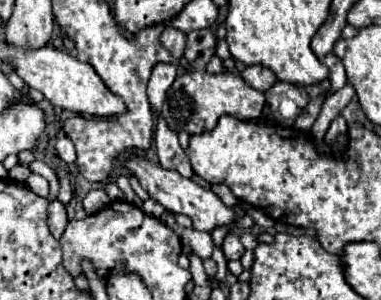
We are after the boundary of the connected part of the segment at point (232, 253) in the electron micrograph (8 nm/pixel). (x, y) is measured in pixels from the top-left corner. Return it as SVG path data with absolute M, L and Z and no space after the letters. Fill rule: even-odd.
M227 233L223 239L223 253L227 259L241 259L241 255L245 253L245 247L241 245L239 237L235 233Z

